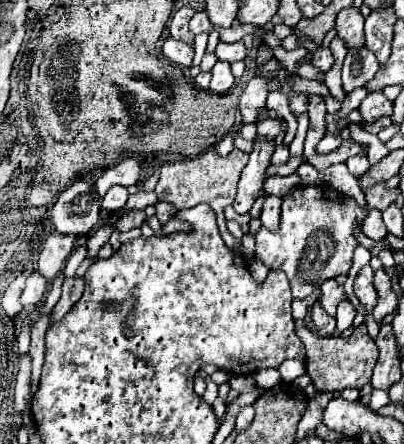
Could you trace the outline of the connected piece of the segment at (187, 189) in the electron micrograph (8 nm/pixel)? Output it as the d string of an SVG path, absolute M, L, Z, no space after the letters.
M215 148L199 154L197 158L185 158L185 160L179 160L179 162L171 162L171 164L165 164L161 166L161 178L155 188L155 193L159 201L165 201L169 204L173 204L177 210L185 210L185 208L193 208L197 206L199 202L205 202L213 208L215 216L217 216L217 226L225 244L235 250L235 252L241 252L241 242L227 230L225 226L225 216L223 216L223 208L233 204L235 200L235 194L237 194L237 182L239 182L239 176L243 172L243 168L247 166L247 160L249 156L241 150L233 150L229 152L227 156L219 156Z

